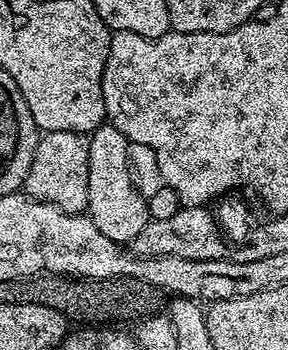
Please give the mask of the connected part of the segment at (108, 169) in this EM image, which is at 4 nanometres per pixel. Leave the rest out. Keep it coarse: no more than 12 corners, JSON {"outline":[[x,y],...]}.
{"outline":[[127,137],[87,138],[86,213],[109,240],[134,243],[151,217],[131,179]]}

